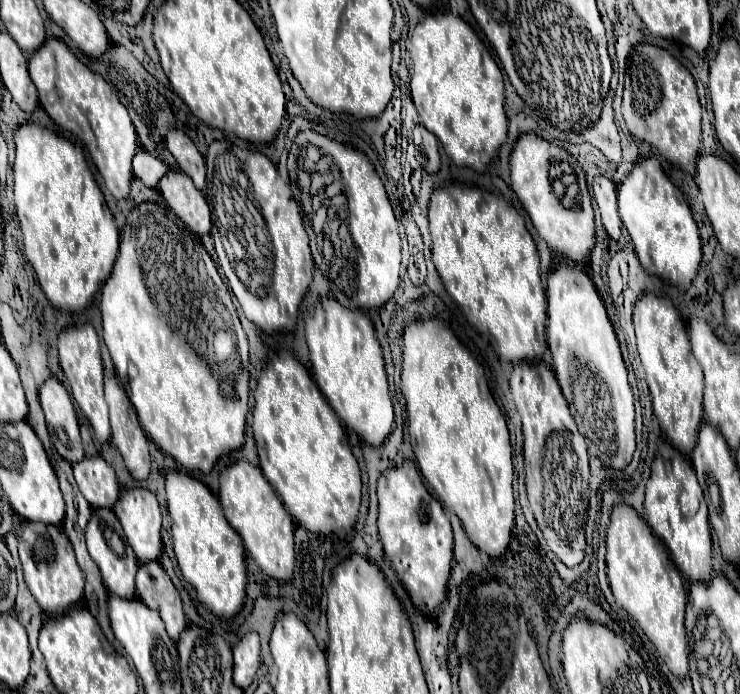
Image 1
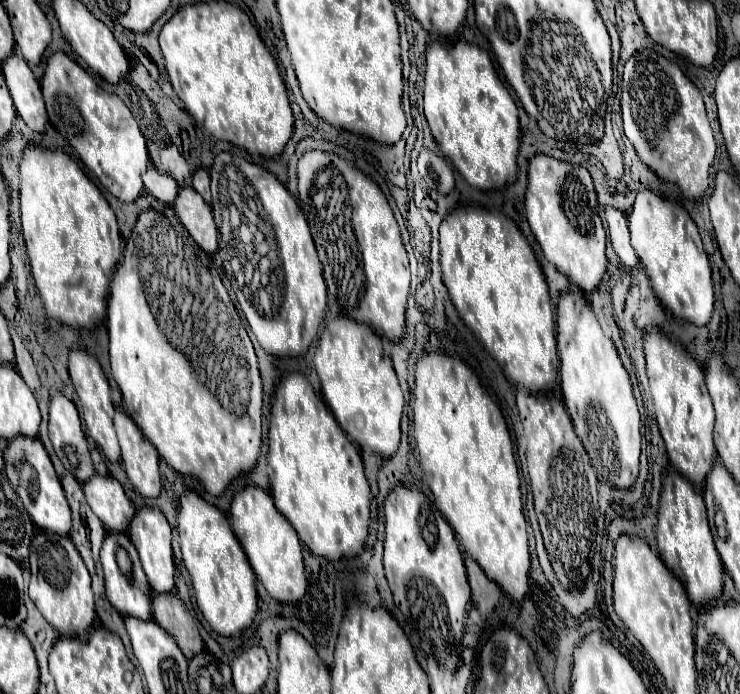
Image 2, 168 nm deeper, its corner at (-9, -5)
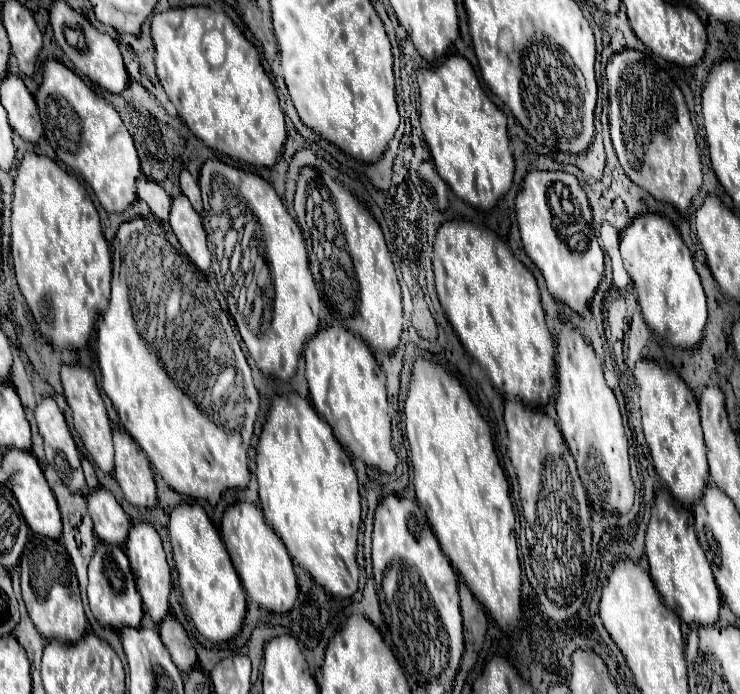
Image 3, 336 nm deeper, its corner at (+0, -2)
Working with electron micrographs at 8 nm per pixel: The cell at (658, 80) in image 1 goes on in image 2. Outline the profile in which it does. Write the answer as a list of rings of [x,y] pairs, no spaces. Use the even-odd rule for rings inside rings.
[[[645,49],[635,53],[623,69],[623,83],[621,83],[621,113],[623,113],[623,127],[627,139],[637,149],[641,161],[653,169],[661,179],[677,183],[685,197],[699,199],[705,195],[709,187],[709,169],[715,159],[715,139],[707,119],[705,103],[701,91],[695,87],[693,81],[681,71],[681,67],[653,49]]]

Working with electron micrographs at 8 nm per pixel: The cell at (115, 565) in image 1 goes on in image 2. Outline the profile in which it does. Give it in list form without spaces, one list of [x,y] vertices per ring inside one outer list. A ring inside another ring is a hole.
[[[109,531],[105,541],[103,541],[103,547],[101,547],[101,565],[103,565],[103,573],[105,573],[105,591],[107,591],[107,599],[111,601],[111,605],[121,613],[121,615],[131,615],[131,617],[137,617],[137,619],[151,619],[151,585],[143,573],[143,567],[141,567],[141,561],[139,561],[139,555],[137,555],[137,549],[133,547],[131,539],[127,537],[127,533],[119,533],[119,531]],[[117,547],[125,547],[129,557],[131,557],[131,563],[133,563],[133,569],[129,575],[125,575],[119,565],[117,565],[117,559],[115,559],[115,549]]]

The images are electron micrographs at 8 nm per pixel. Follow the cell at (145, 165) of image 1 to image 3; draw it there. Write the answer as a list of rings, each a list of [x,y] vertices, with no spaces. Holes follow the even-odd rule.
[[[140,176],[140,180],[138,180],[138,200],[146,202],[148,208],[152,210],[152,214],[158,220],[162,220],[162,222],[168,220],[170,196],[154,180],[148,180],[146,176]]]

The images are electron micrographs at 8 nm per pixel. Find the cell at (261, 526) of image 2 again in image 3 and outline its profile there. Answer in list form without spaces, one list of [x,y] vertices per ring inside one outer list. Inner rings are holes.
[[[236,502],[226,508],[222,516],[222,540],[232,558],[232,564],[242,580],[242,586],[252,602],[260,608],[276,614],[290,612],[298,598],[298,584],[294,574],[294,564],[282,544],[282,540],[264,524],[264,516],[260,516],[260,508],[250,502]]]

